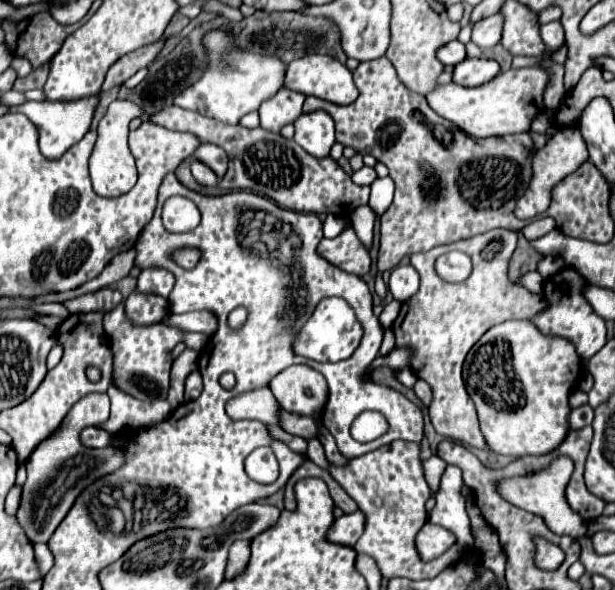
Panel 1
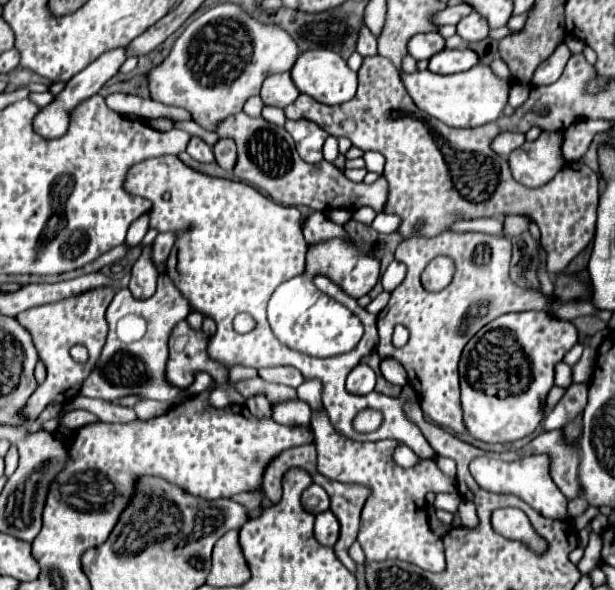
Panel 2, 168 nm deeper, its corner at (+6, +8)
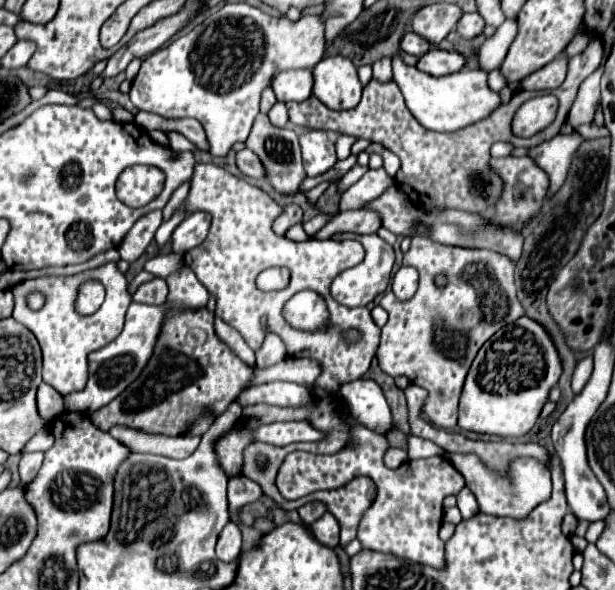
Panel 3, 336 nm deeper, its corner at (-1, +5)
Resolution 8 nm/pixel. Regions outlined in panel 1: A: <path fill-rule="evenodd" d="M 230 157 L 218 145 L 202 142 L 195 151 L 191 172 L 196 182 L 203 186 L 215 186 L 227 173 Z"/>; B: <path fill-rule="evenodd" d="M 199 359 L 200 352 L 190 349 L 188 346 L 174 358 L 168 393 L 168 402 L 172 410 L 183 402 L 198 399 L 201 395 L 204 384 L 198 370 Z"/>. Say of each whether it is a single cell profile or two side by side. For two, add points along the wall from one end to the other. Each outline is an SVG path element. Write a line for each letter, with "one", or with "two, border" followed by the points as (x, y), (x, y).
A: two, border (193, 159), (204, 162), (219, 180)
B: two, border (197, 370), (194, 370), (184, 382), (184, 401)

